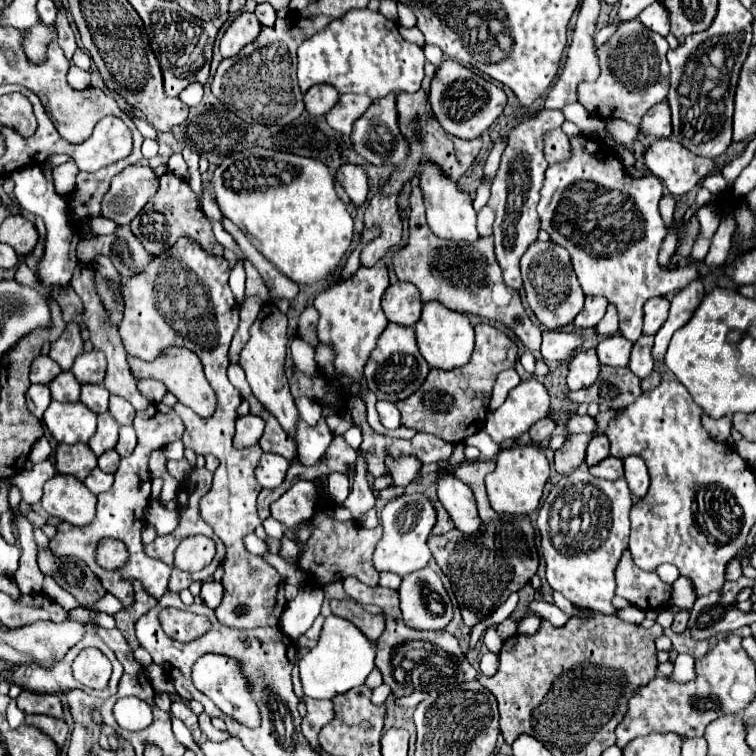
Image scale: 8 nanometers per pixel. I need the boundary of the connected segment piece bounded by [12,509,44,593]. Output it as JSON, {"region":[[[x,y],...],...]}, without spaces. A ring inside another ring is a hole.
{"region":[[[12,509],[14,511],[14,523],[18,529],[18,543],[22,549],[22,557],[20,557],[20,569],[14,577],[14,581],[18,583],[18,589],[24,593],[38,593],[42,589],[42,571],[38,569],[36,563],[36,541],[34,541],[34,533],[32,533],[32,525],[30,521],[20,513],[20,509]]]}

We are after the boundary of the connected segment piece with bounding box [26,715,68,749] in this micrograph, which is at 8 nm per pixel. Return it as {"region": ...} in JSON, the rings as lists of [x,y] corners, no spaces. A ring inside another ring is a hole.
{"region":[[[26,715],[26,725],[32,725],[40,731],[44,731],[52,741],[56,741],[56,745],[62,749],[66,735],[68,735],[68,725],[62,719],[54,719],[54,717],[46,717],[46,715]]]}

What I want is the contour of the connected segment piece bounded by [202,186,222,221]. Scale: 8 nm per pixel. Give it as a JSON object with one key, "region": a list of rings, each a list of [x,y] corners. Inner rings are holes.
{"region":[[[203,186],[202,206],[205,214],[213,219],[220,221],[222,214],[215,202],[210,187]]]}

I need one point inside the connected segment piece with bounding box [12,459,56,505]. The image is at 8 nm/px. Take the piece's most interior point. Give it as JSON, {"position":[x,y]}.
{"position":[30,482]}

